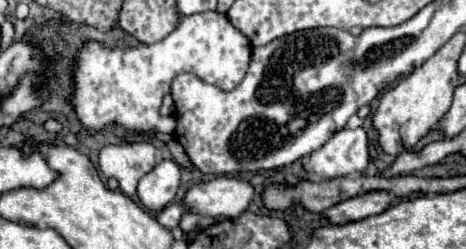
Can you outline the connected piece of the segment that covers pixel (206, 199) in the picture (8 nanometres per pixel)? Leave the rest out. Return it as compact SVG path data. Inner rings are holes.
M216 177L188 189L182 203L190 207L190 213L236 219L240 217L254 197L254 187L248 181L232 177Z

